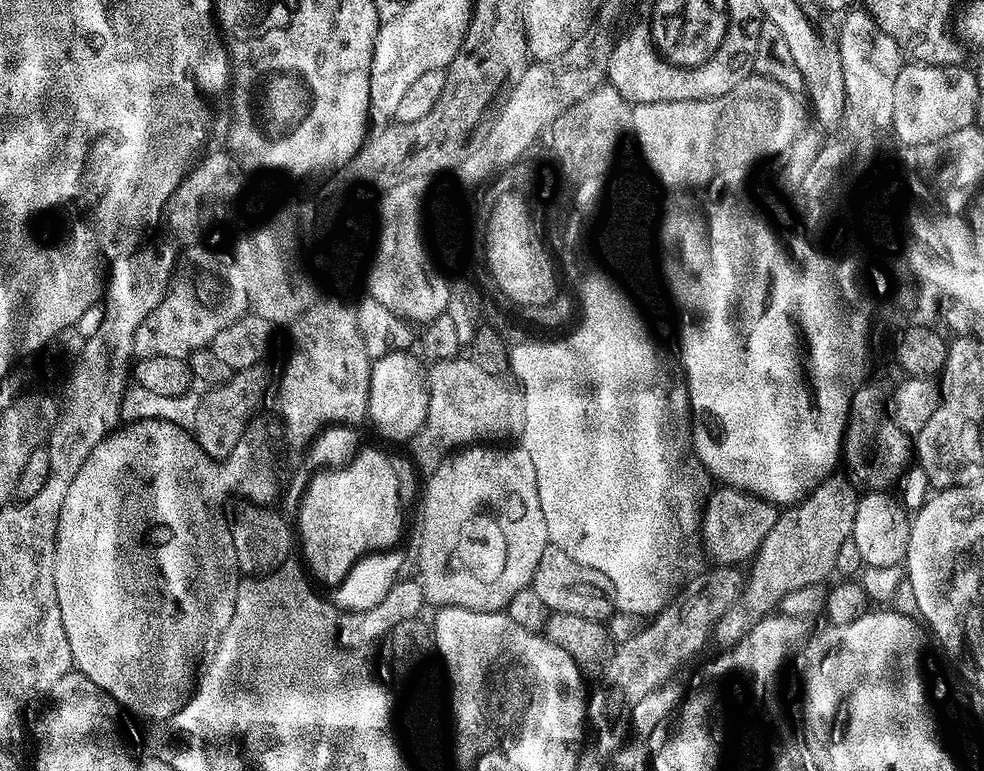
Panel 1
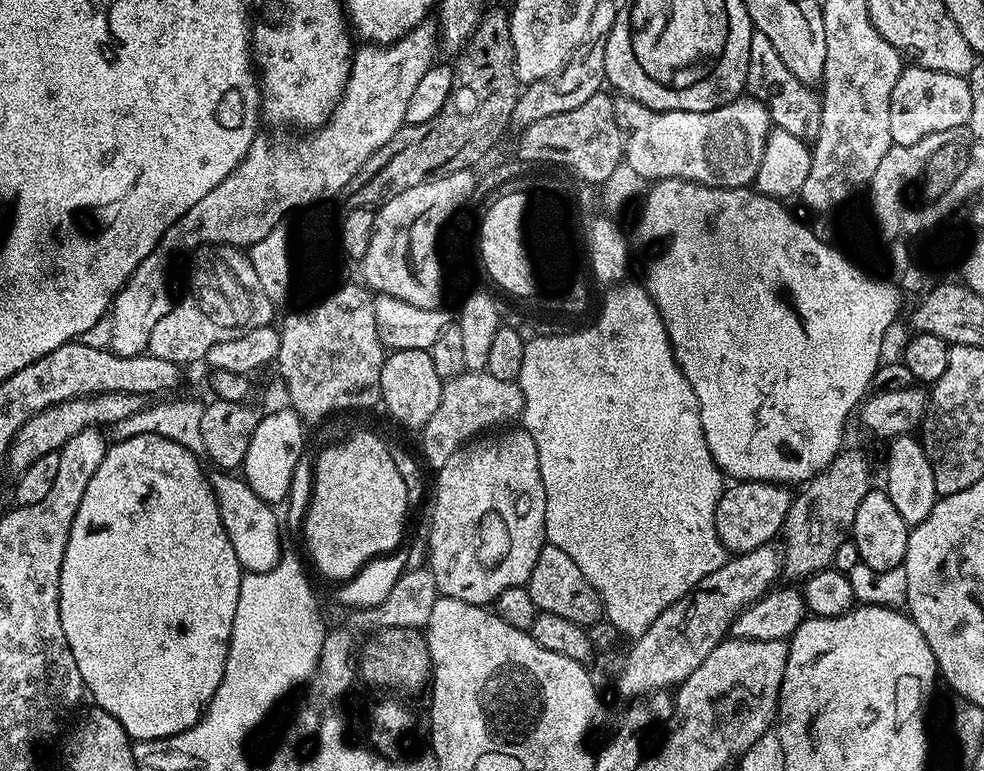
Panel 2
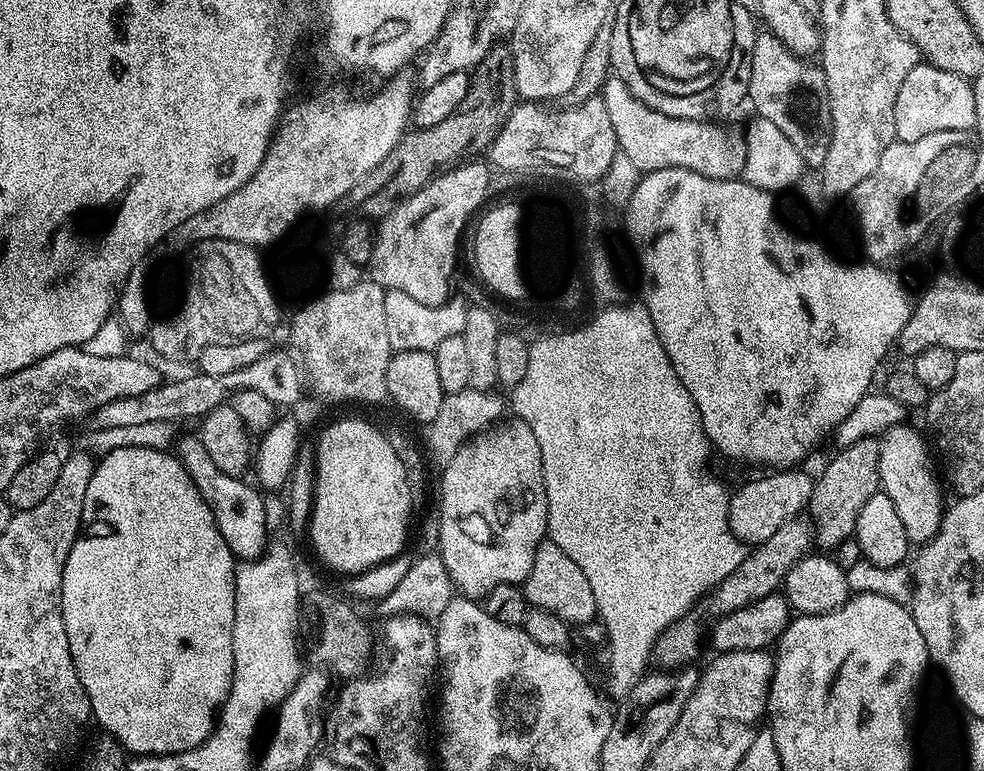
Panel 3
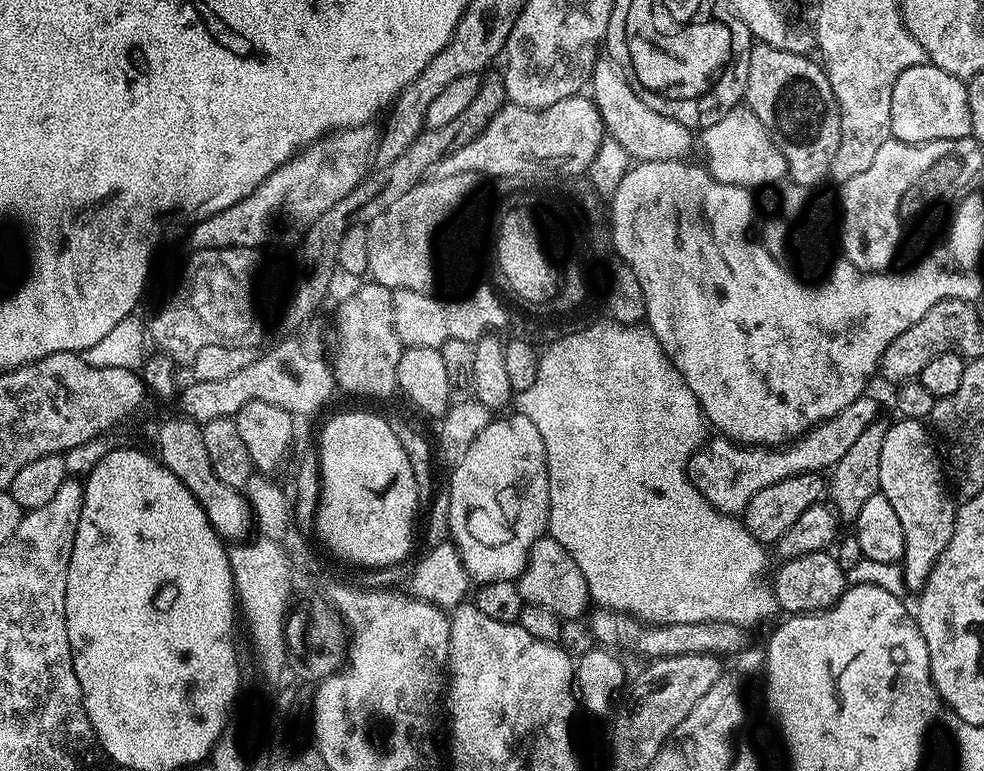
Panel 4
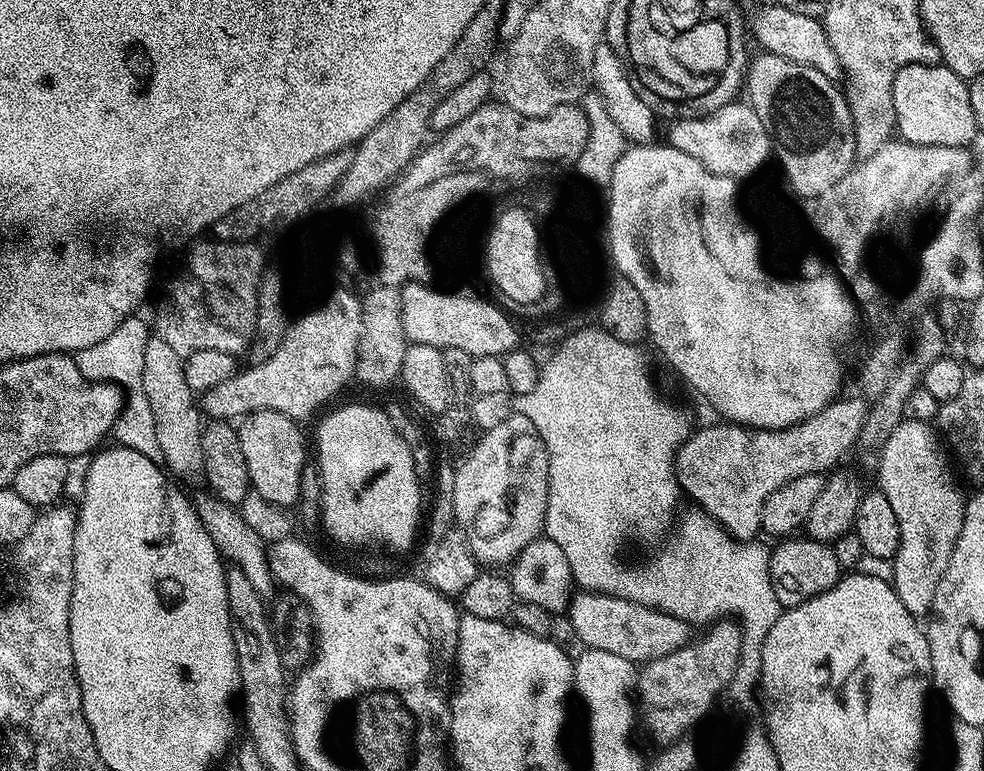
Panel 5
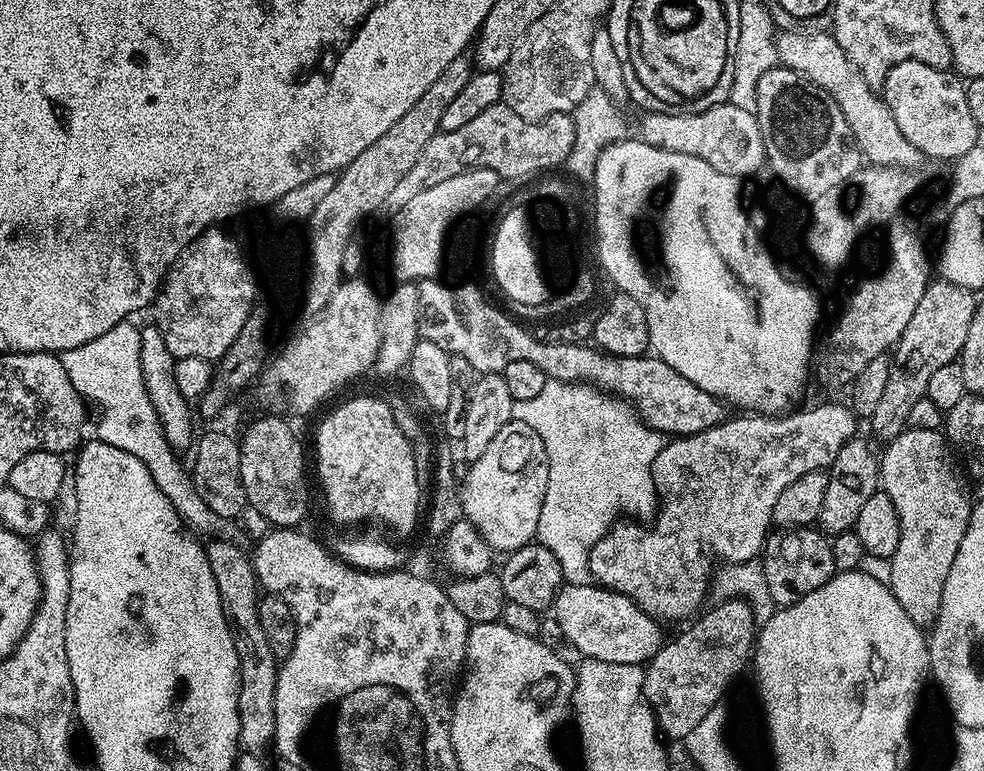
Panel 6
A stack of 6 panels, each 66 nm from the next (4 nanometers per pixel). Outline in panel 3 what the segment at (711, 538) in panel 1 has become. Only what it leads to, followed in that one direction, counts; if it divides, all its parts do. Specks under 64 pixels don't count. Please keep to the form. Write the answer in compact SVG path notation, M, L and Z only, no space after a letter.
M772 470L769 476L748 480L737 492L731 493L728 501L728 529L746 546L766 542L786 522L797 519L807 509L812 497L813 477L800 470Z

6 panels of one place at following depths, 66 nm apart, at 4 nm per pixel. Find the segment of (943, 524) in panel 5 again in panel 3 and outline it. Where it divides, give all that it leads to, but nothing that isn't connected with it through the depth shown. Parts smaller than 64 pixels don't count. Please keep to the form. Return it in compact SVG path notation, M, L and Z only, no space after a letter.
M910 424L894 426L880 440L880 487L890 502L894 502L894 510L898 510L898 518L902 518L909 541L923 546L933 540L940 529L946 511L945 489L929 441L925 437L923 440Z

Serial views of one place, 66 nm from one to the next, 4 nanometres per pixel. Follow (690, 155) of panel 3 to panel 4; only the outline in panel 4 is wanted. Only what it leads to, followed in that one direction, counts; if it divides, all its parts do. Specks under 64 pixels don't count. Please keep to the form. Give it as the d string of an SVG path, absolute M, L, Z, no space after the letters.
M597 59L596 65L592 67L590 99L596 104L605 133L617 140L633 161L678 160L687 157L687 152L694 148L694 136L689 128L682 126L682 122L674 122L674 118L666 118L650 110L650 106L646 106L642 98L638 98L638 94L630 90L619 66L612 60Z

